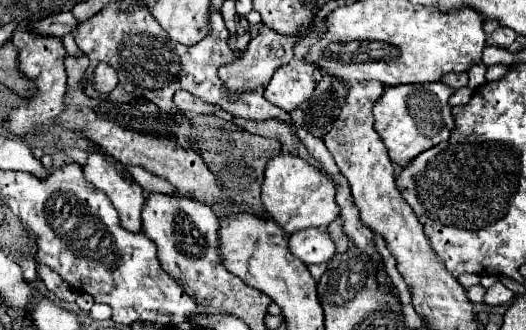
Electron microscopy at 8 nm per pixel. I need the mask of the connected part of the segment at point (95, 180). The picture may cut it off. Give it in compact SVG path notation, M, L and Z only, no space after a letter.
M97 147L89 149L89 159L83 173L89 183L109 197L119 213L119 223L131 233L141 233L141 209L145 205L145 197L143 189L129 177L129 173L121 167L111 167L105 161L103 151Z

